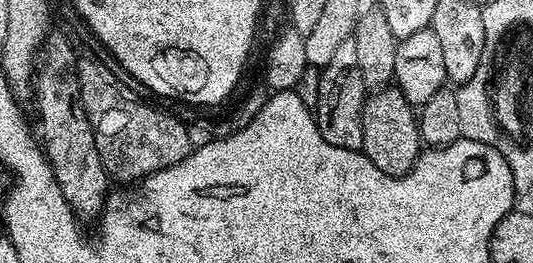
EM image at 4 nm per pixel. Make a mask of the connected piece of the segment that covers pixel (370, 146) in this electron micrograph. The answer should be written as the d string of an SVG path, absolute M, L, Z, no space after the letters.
M388 85L372 90L363 101L363 154L381 169L386 175L404 175L411 171L411 167L419 159L421 140L419 138L419 124L416 112L409 101L405 101L405 93L401 93L398 87Z

